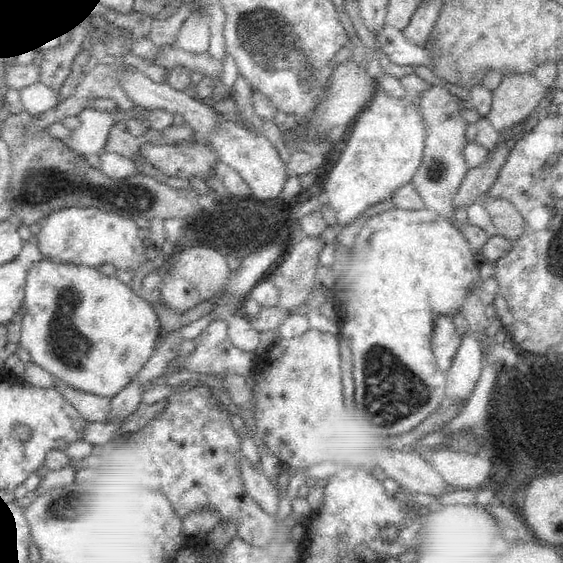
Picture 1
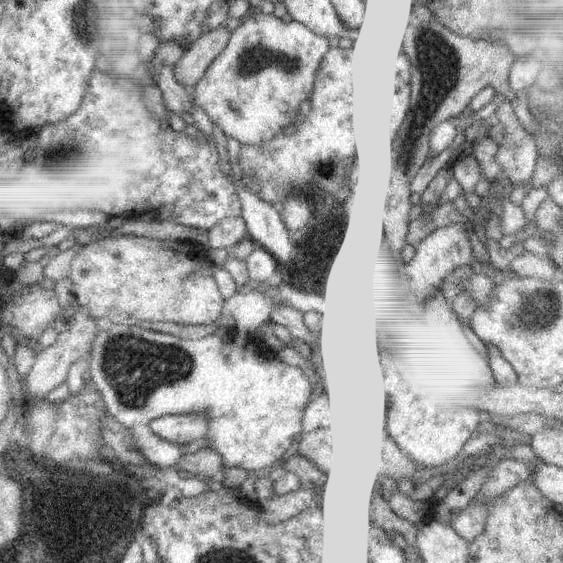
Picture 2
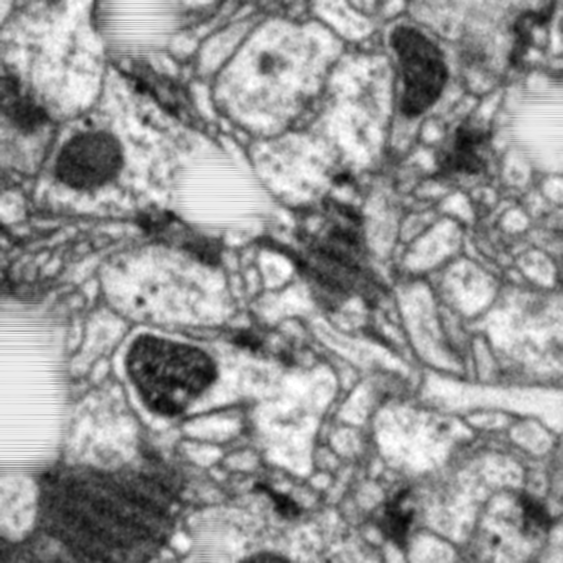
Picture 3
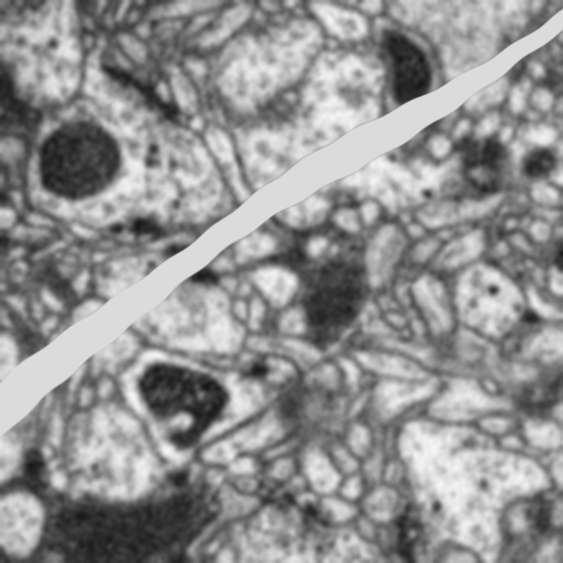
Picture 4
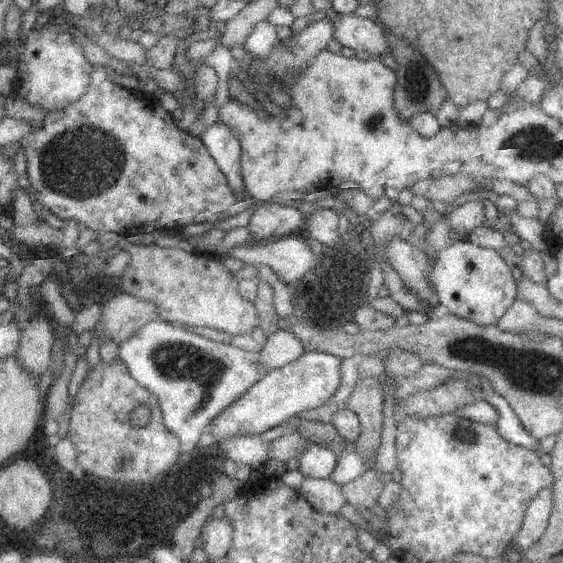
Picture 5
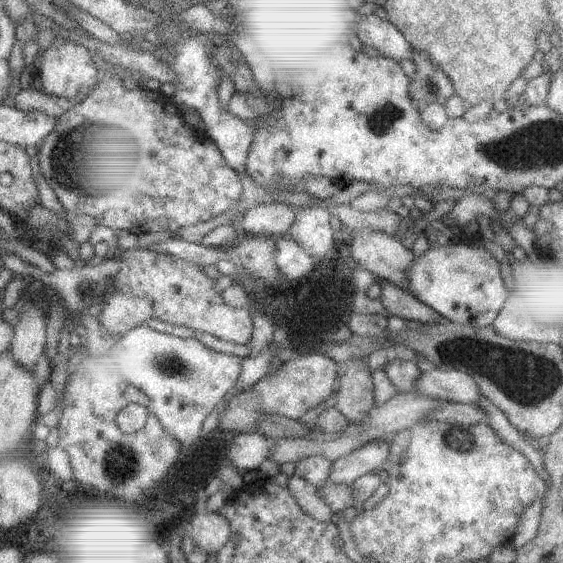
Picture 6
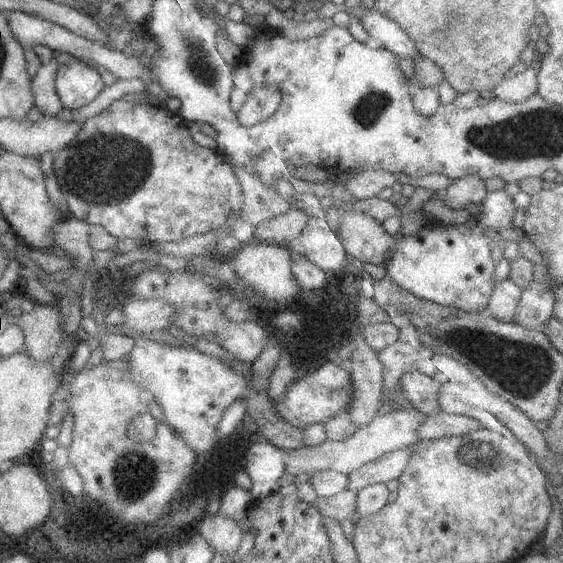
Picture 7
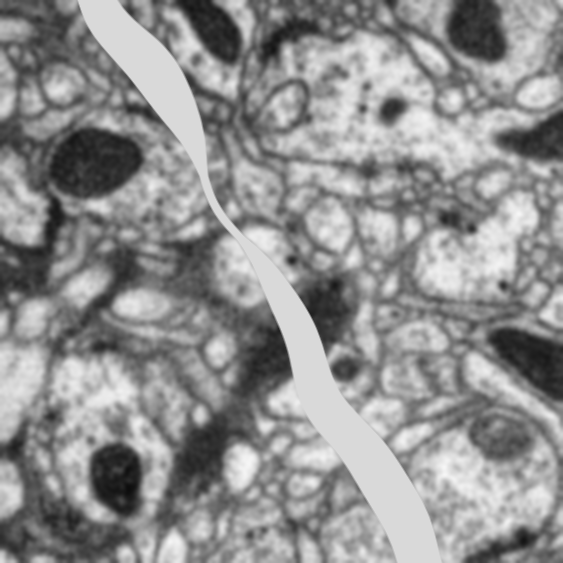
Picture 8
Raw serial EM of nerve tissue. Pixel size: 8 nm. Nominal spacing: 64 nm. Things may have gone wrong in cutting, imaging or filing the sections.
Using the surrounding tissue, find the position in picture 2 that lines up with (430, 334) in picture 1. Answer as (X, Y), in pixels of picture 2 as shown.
(181, 416)

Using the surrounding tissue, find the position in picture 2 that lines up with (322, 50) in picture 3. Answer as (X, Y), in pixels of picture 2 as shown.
(304, 49)

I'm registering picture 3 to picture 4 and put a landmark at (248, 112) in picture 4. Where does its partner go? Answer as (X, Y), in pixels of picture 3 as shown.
(263, 116)

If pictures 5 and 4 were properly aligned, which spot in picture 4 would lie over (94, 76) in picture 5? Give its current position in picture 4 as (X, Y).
(86, 65)

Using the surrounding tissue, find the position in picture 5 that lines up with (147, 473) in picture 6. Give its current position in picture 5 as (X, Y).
(157, 470)

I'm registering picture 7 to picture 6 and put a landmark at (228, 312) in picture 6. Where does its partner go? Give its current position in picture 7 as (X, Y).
(237, 323)

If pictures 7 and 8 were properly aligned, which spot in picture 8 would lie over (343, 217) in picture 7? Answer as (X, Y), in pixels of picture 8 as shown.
(367, 219)

